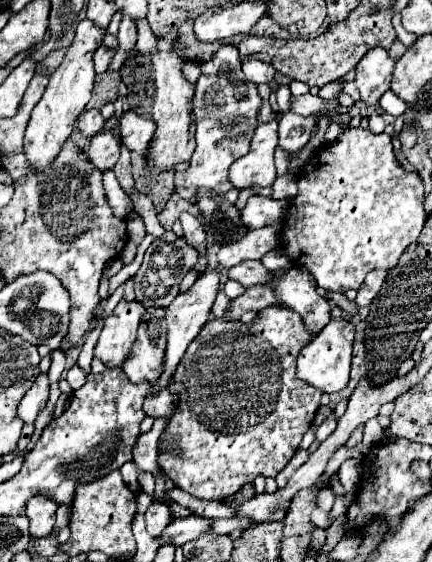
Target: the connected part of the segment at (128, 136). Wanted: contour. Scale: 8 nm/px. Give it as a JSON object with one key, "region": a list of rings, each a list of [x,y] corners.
{"region":[[[133,111],[123,113],[121,117],[121,141],[129,151],[139,153],[143,159],[147,157],[147,149],[151,145],[153,133],[157,125],[151,119],[143,119]]]}

